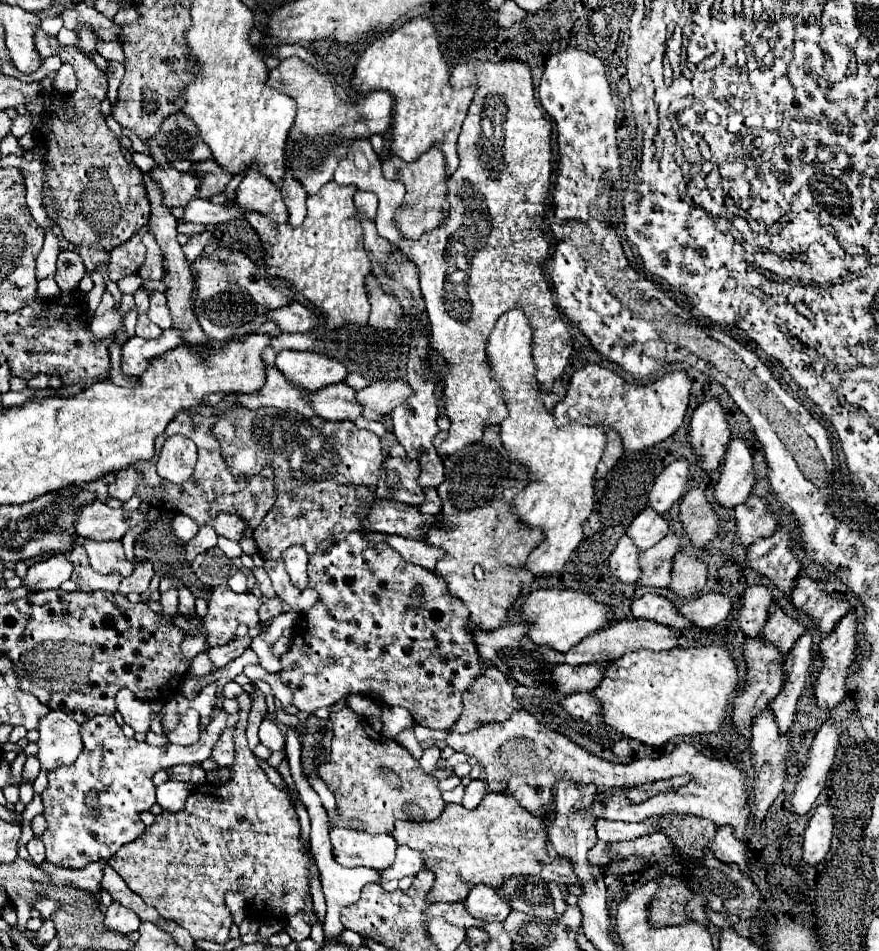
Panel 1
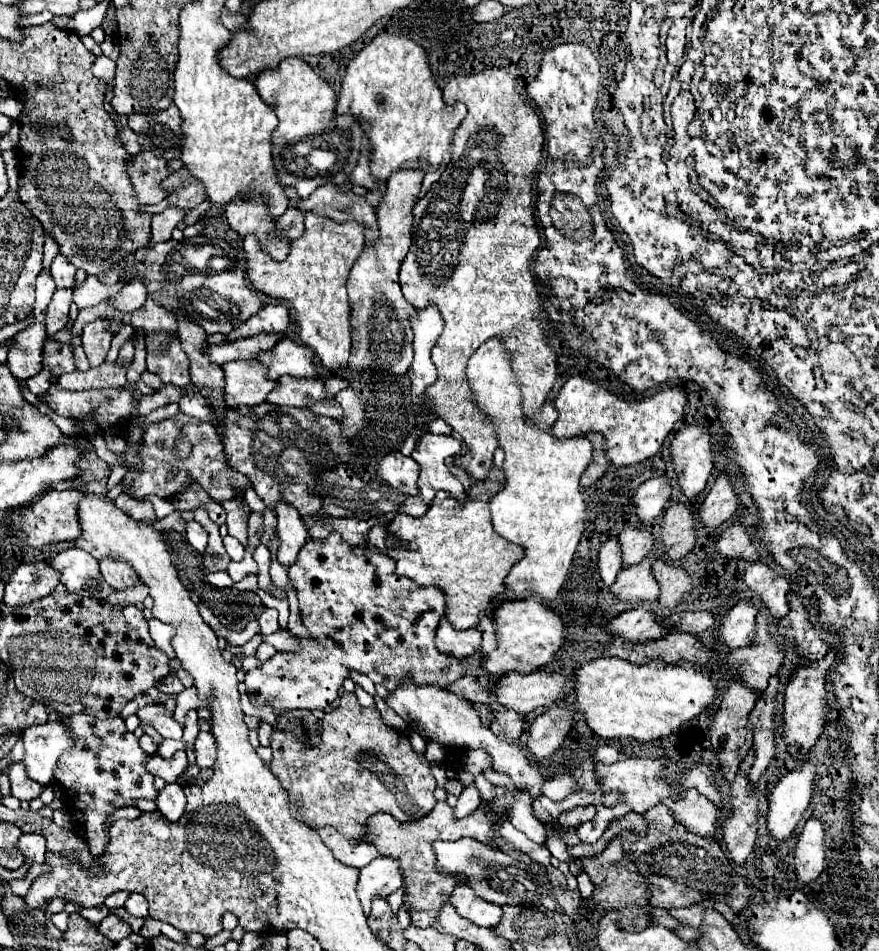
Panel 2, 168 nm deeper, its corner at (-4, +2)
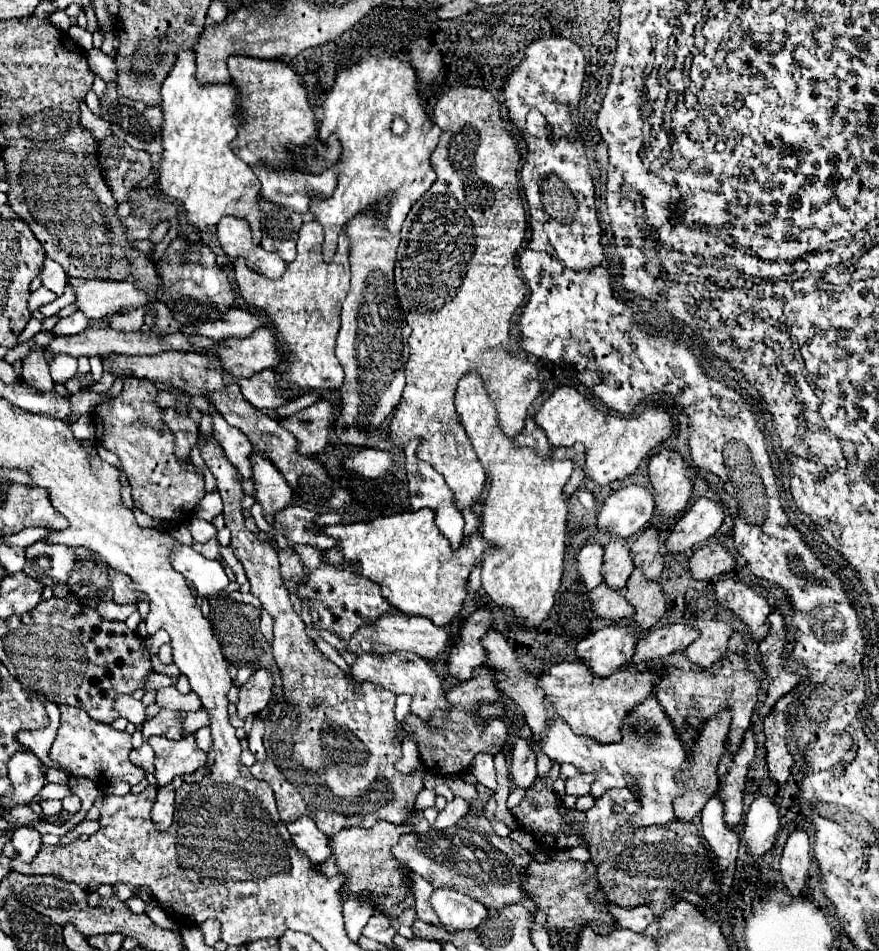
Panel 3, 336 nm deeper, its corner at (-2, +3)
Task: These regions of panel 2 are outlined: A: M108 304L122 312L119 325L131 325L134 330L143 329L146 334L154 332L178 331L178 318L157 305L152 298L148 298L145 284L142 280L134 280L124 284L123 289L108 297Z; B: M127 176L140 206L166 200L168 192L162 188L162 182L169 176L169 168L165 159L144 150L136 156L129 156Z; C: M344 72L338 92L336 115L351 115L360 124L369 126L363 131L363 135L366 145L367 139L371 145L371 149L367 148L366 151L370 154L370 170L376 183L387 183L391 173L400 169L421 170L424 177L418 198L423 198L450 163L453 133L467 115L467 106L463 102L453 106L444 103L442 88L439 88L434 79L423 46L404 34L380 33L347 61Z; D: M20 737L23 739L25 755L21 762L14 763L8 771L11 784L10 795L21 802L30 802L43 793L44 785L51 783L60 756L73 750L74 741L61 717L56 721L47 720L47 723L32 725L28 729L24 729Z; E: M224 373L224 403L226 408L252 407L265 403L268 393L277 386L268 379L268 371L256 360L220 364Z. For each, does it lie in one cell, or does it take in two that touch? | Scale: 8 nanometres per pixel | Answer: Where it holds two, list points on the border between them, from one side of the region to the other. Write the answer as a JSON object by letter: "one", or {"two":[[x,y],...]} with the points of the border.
{"A":{"two":[[148,298],[134,310],[122,314]]},"B":"one","C":"one","D":{"two":[[22,762],[24,773],[31,780],[38,782],[42,786]]},"E":"one"}

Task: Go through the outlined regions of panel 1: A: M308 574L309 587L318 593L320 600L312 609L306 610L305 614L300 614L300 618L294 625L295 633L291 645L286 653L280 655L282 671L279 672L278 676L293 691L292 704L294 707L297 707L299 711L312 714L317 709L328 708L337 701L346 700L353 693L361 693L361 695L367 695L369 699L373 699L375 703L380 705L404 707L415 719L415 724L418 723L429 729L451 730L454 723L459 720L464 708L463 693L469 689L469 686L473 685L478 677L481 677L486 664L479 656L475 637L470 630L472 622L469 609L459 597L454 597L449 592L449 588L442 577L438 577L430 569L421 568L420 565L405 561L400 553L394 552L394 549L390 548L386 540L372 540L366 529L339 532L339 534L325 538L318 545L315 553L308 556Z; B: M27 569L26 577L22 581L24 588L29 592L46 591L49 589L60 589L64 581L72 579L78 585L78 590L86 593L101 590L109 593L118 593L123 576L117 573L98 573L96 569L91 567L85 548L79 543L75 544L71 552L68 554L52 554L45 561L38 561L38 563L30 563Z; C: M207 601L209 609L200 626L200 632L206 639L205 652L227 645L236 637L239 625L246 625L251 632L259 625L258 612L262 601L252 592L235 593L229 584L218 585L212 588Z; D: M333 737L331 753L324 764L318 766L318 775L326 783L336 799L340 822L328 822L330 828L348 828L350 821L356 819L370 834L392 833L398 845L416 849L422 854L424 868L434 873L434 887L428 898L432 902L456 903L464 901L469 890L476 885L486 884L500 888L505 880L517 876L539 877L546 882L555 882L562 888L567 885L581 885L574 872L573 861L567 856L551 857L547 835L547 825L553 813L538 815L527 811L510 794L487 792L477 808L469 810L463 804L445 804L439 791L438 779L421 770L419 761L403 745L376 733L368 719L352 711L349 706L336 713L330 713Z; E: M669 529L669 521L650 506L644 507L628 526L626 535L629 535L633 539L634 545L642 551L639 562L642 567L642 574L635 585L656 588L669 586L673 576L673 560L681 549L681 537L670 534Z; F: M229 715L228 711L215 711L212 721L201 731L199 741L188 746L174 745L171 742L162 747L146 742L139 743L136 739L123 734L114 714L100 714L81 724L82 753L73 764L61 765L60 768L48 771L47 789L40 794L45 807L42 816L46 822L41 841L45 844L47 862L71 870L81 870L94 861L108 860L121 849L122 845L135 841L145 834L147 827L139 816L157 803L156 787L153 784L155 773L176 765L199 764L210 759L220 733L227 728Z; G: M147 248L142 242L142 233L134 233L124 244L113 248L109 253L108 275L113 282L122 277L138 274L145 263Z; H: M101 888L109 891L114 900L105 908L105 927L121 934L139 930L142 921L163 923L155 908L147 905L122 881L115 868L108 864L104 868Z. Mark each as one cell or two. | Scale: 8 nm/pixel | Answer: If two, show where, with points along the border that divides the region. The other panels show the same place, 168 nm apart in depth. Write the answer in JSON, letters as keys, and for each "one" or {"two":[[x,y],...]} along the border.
{"A":"one","B":{"two":[[68,554],[68,560],[73,565],[70,578]]},"C":"one","D":{"two":[[446,804],[436,819],[425,821],[399,819],[395,823],[392,832]]},"E":{"two":[[669,534],[655,544],[642,552]]},"F":"one","G":"one","H":{"two":[[114,900],[116,899],[130,908],[142,920]]}}

